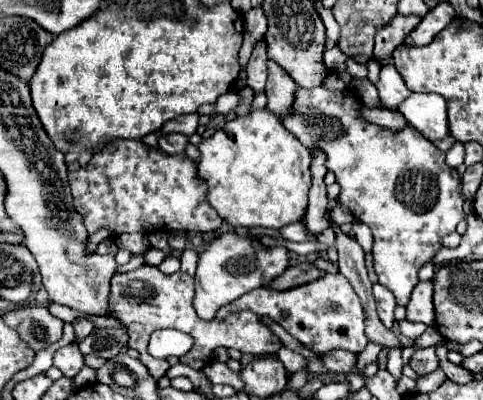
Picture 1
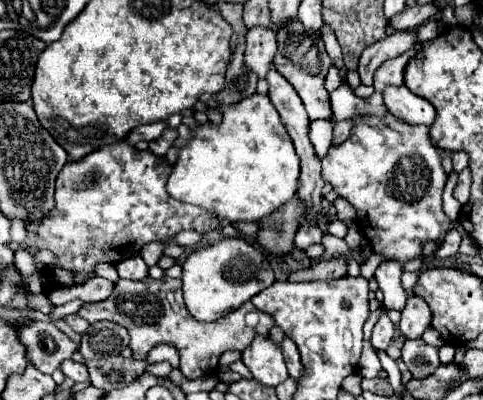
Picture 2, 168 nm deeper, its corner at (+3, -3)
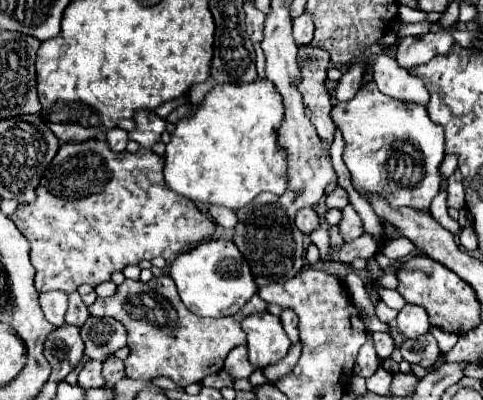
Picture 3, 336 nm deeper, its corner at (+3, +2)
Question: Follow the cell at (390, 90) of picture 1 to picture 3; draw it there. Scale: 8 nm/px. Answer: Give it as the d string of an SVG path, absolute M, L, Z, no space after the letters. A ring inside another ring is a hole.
M449 31L427 33L419 37L403 37L397 43L395 59L401 67L413 69L429 63L437 55L445 55L453 45L453 35Z

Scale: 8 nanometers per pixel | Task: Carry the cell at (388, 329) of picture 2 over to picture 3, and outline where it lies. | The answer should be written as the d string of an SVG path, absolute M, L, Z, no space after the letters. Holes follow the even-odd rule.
M371 333L371 337L373 337L373 343L375 343L375 351L377 351L377 355L379 355L381 359L391 357L393 347L395 347L391 335L389 335L389 333Z

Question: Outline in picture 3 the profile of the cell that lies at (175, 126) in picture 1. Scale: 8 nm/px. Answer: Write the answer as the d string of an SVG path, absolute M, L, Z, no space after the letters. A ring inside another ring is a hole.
M115 127L115 129L111 129L109 133L107 133L107 143L109 143L109 147L113 149L113 151L125 151L125 145L127 145L127 131L125 129L119 129L119 127Z

